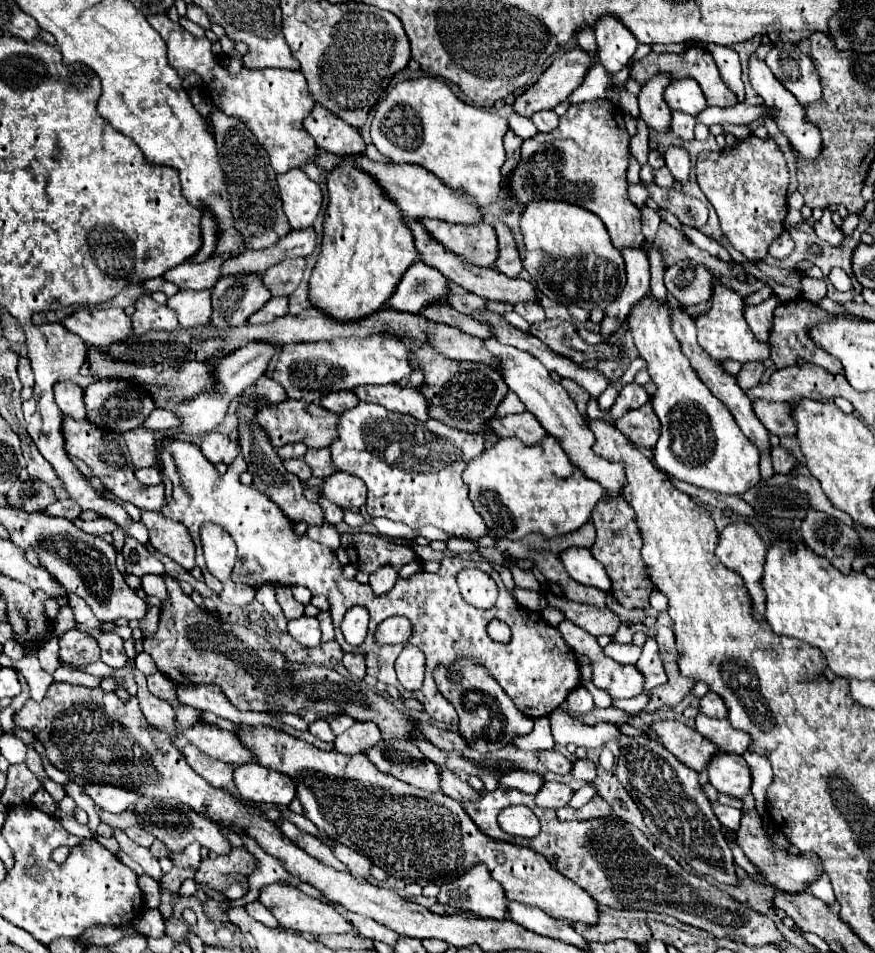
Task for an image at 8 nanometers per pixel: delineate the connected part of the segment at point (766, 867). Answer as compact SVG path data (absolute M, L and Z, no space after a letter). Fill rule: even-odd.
M757 810L743 812L741 826L739 826L735 838L737 838L737 844L741 846L741 850L745 852L745 856L759 868L759 872L765 876L765 880L781 892L789 892L789 894L805 892L809 888L809 884L819 880L819 876L823 874L821 858L817 854L813 854L813 852L789 854L787 850L773 844L773 840L767 836L767 832L763 828L763 818L759 816Z

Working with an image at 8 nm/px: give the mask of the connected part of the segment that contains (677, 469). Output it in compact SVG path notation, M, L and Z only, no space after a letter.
M645 296L629 314L629 330L641 358L647 362L651 380L657 386L657 392L651 396L653 410L661 420L655 464L697 488L721 494L745 494L761 480L761 452L745 438L735 418L731 418L731 412L707 390L707 386L703 386L703 382L699 382L695 370L691 370L691 364L683 358L681 346L671 334L667 304L659 304L655 298Z

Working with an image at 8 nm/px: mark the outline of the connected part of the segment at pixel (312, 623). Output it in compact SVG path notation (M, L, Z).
M301 616L301 618L289 620L287 630L303 646L319 646L319 642L321 642L321 628L319 628L317 618Z

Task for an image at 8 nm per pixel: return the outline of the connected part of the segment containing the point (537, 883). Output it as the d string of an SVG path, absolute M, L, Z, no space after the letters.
M243 726L239 730L239 736L243 744L247 744L253 752L259 764L279 770L287 776L293 778L297 784L297 798L303 804L303 814L329 838L337 844L349 846L355 852L363 854L369 858L375 866L385 870L391 876L401 878L405 884L419 884L419 886L429 886L437 884L441 886L443 882L453 882L455 878L463 876L467 870L471 870L477 864L485 864L491 878L495 878L503 888L507 900L539 906L543 912L551 914L553 918L563 918L567 922L583 922L583 924L597 924L599 910L597 902L575 882L567 880L561 876L555 868L549 866L549 862L537 854L531 848L507 844L507 842L495 842L493 838L487 838L475 822L471 822L469 814L463 812L463 806L455 802L453 798L447 798L447 794L439 792L429 792L429 790L419 790L411 784L405 784L389 774L379 772L367 758L361 754L339 754L339 752L325 752L315 746L311 746L305 740L293 738L285 732L267 728L267 726Z

